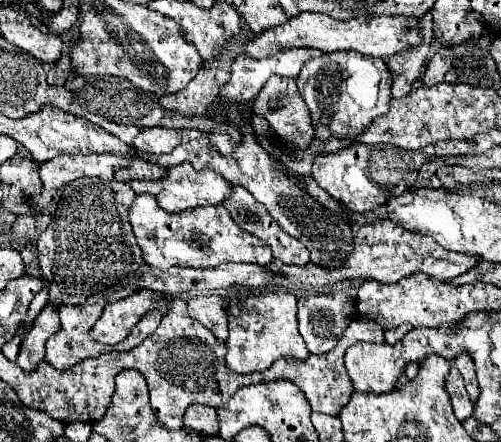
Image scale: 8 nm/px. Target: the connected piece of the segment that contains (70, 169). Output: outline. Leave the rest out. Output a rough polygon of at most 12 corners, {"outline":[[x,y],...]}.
{"outline":[[60,155],[42,165],[42,221],[52,221],[48,205],[80,177],[112,181],[132,157]]}

